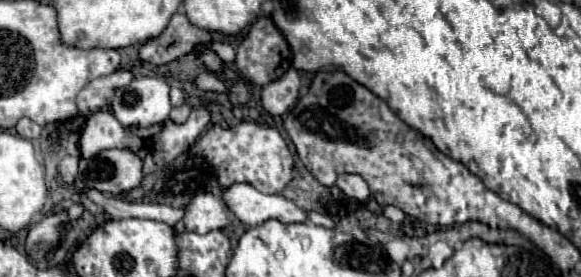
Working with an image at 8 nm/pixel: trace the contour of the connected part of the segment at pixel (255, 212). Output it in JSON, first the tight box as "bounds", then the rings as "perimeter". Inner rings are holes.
{"bounds":[224,183,306,227],"perimeter":[[[236,183],[224,191],[230,211],[250,227],[256,227],[268,219],[278,219],[280,223],[306,223],[306,211],[296,207],[294,201],[284,195],[266,195],[256,191],[252,185]]]}

